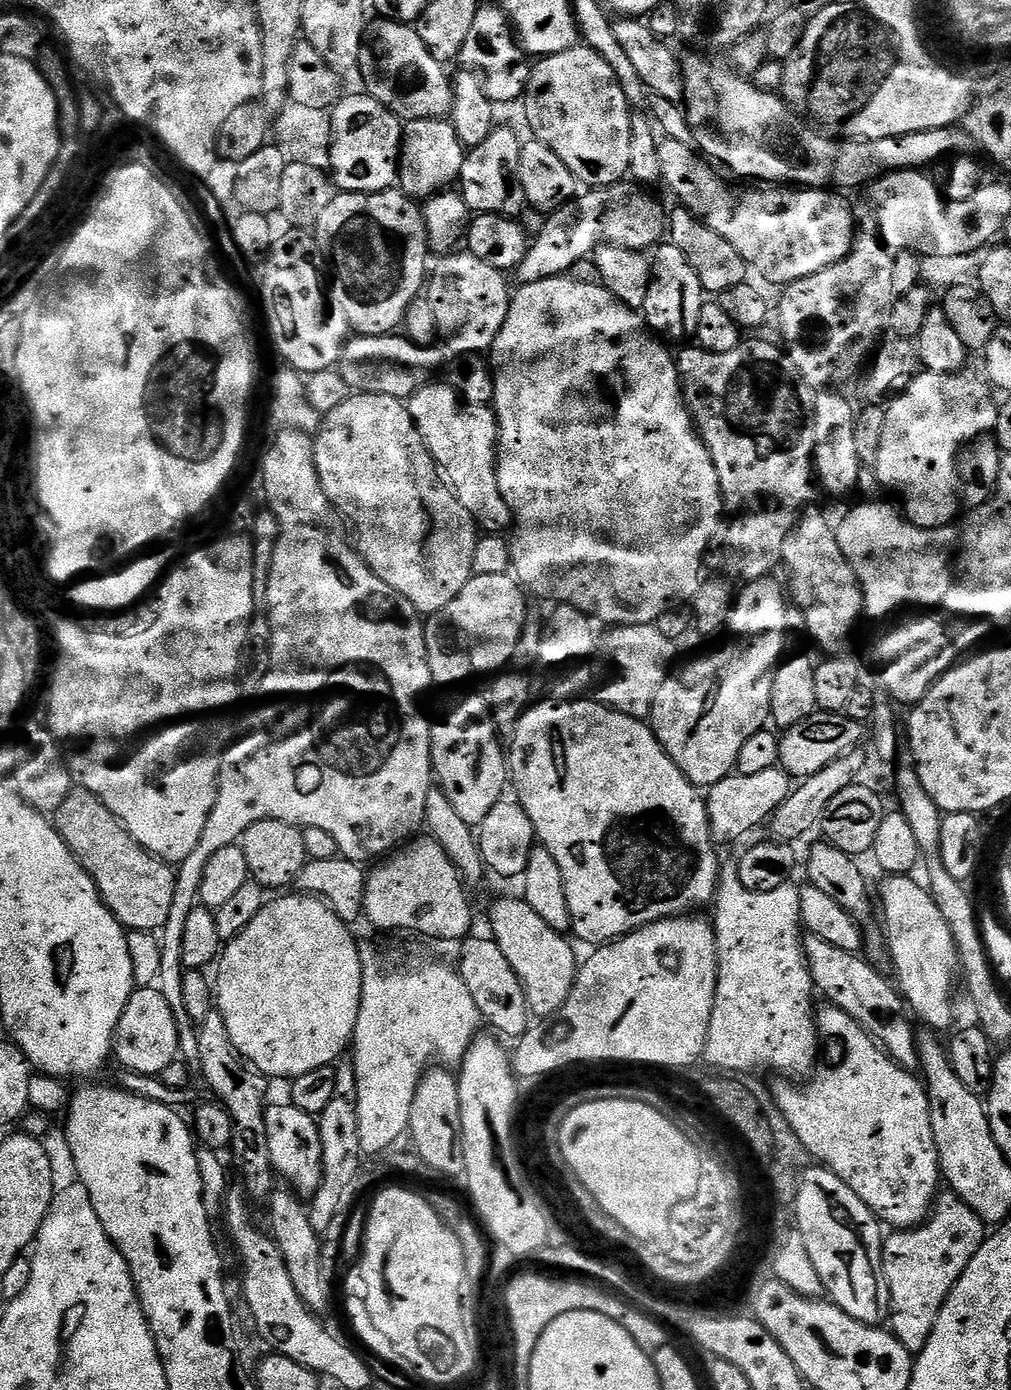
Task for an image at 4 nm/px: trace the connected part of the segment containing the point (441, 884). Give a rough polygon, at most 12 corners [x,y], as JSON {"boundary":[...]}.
{"boundary":[[436,840],[405,843],[364,882],[384,932],[463,941],[465,881]]}

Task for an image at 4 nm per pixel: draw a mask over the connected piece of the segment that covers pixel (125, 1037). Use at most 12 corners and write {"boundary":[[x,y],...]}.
{"boundary":[[159,987],[136,988],[116,1027],[119,1067],[160,1076],[179,1054]]}

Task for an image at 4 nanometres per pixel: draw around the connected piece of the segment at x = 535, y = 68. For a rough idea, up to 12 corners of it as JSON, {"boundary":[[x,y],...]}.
{"boundary":[[577,46],[532,64],[533,137],[589,189],[629,175],[633,109]]}

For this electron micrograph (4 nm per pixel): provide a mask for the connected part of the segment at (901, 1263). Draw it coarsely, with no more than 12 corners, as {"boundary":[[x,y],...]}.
{"boundary":[[955,1192],[882,1240],[890,1331],[919,1354],[986,1225]]}

